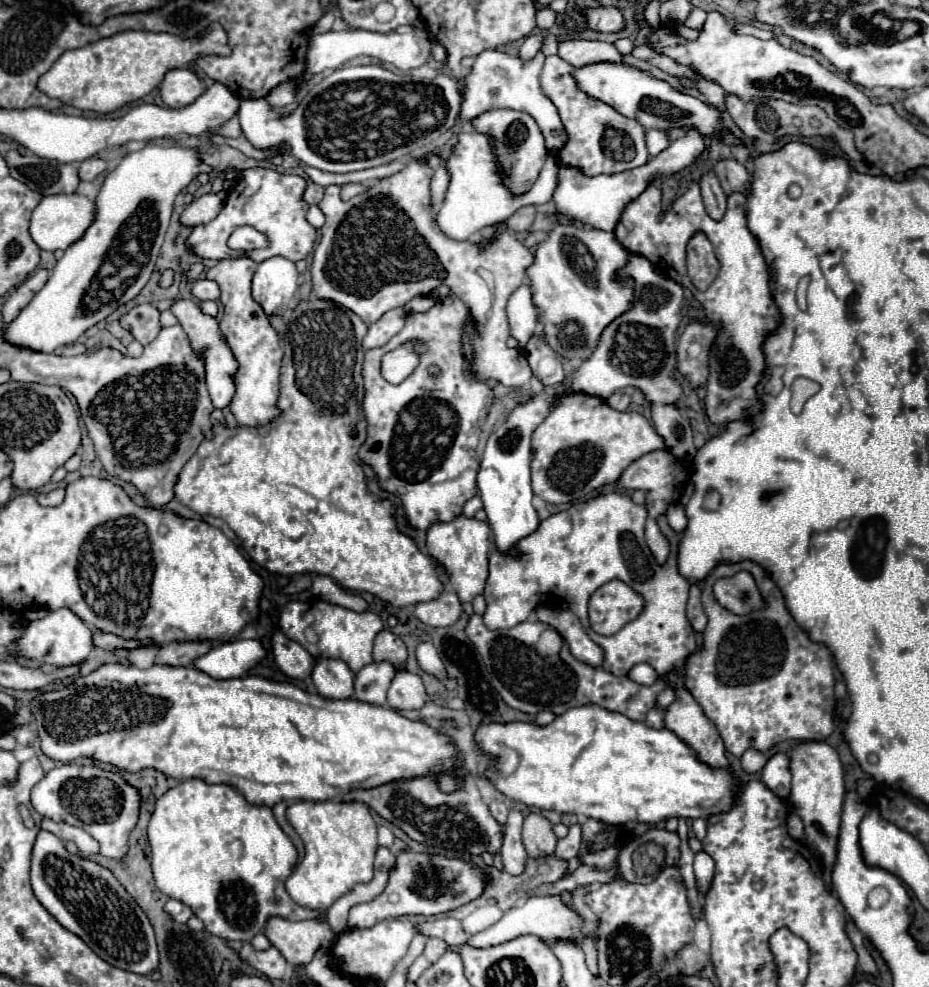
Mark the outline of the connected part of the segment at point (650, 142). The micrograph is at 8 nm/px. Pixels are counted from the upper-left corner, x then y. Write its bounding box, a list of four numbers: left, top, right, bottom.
[646,129,670,157]

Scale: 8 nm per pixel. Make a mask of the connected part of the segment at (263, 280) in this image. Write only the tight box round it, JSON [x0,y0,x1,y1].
[252,257,298,315]

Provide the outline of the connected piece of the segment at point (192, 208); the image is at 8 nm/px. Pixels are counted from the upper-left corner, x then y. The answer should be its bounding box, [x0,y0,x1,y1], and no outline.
[180,181,230,227]

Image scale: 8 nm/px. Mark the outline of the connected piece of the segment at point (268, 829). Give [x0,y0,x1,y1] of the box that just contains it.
[148,777,320,941]

